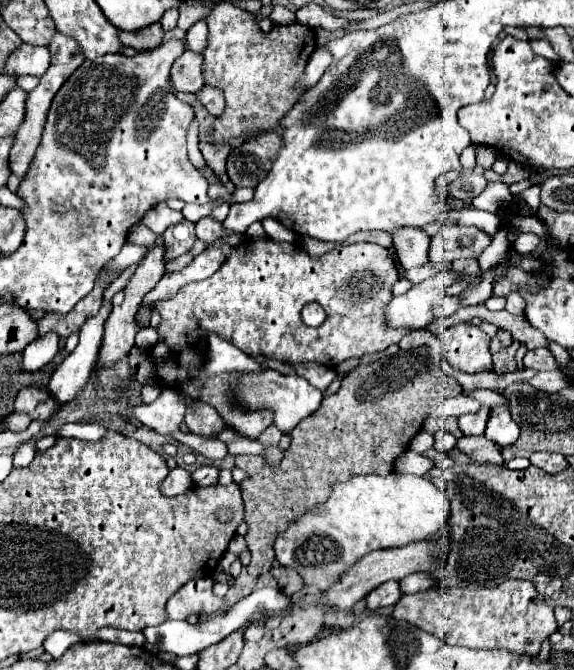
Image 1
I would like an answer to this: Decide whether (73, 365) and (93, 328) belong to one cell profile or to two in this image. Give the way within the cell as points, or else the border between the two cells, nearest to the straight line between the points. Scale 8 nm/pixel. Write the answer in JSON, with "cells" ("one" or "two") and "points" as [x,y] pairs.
{"cells":"one","points":[[88,347]]}

